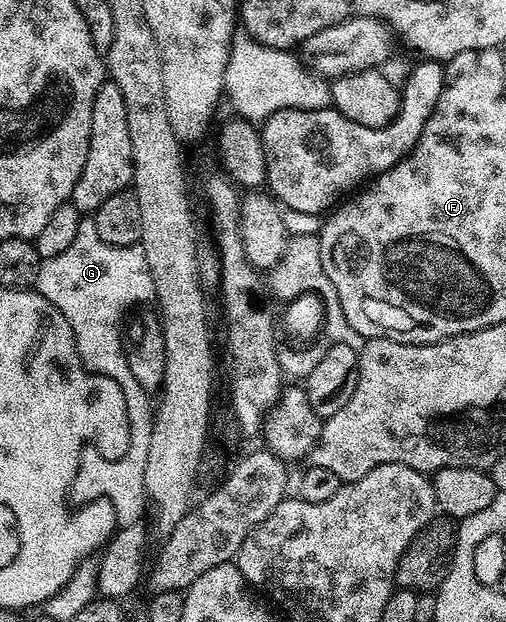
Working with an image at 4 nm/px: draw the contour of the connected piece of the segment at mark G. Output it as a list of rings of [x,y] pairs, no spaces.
[[[91,217],[81,218],[78,234],[73,243],[58,257],[40,260],[38,277],[34,284],[40,292],[66,321],[70,321],[70,329],[74,333],[74,341],[78,345],[80,359],[89,372],[102,377],[110,377],[110,381],[118,381],[122,393],[126,397],[128,424],[130,425],[130,449],[119,457],[109,457],[95,447],[85,446],[80,455],[80,464],[74,473],[71,498],[80,503],[92,503],[95,499],[108,499],[112,506],[111,514],[117,524],[139,523],[146,511],[144,494],[144,462],[150,445],[150,433],[154,418],[154,403],[149,392],[134,381],[134,373],[130,373],[130,365],[126,361],[122,328],[126,316],[133,309],[153,298],[152,278],[146,265],[144,251],[139,245],[119,247],[106,245],[102,237],[98,237],[98,229]]]

